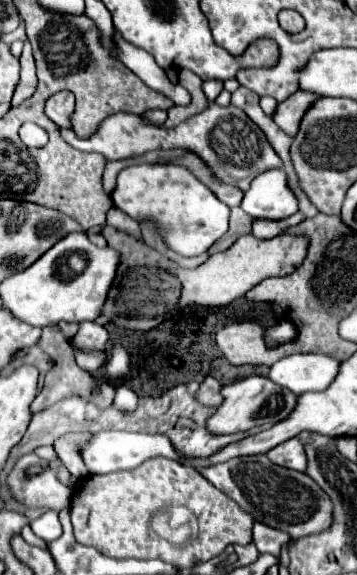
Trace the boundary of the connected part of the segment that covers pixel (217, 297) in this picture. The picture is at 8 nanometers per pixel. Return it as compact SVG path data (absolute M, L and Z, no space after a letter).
M104 226L106 242L122 254L114 286L110 288L104 304L104 316L110 316L114 324L128 330L152 330L160 322L168 320L178 308L188 304L200 306L226 306L244 296L250 288L270 276L284 276L294 272L306 256L306 240L302 236L280 234L270 240L258 240L252 234L240 236L228 250L210 256L194 270L186 270L150 248L144 240L138 240L122 230Z

